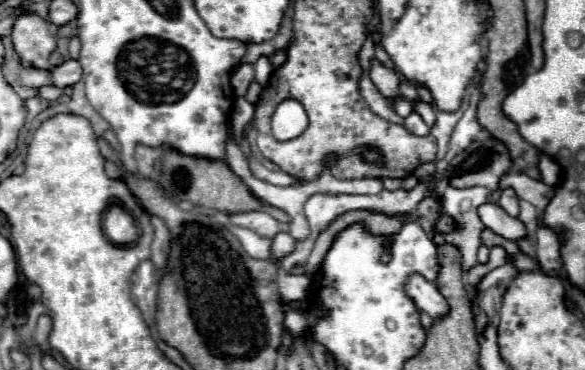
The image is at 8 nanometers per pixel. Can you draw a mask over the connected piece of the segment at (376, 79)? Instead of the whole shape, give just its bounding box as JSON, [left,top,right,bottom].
[371,60,401,102]

